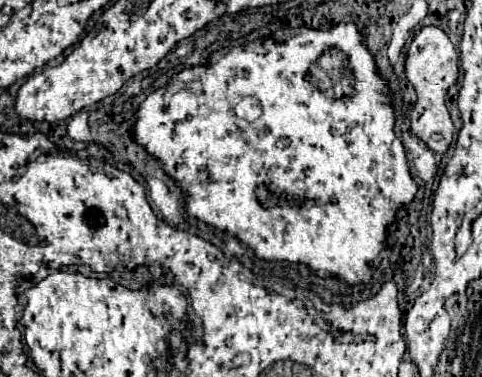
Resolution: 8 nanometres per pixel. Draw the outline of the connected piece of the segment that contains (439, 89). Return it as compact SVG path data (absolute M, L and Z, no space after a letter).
M424 26L414 34L406 54L406 78L410 80L417 94L414 108L410 112L411 131L434 152L444 154L454 134L454 124L446 110L444 96L450 85L458 80L458 54L456 58L452 58L452 42L442 28Z

